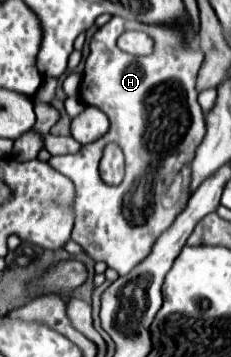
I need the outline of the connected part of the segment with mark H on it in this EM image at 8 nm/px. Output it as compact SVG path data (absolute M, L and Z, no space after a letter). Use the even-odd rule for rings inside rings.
M113 16L103 28L99 28L89 44L91 52L85 60L85 72L83 72L83 84L81 84L81 100L89 106L101 108L109 120L111 128L109 132L81 148L77 154L67 156L51 156L47 162L51 168L67 176L75 184L75 196L73 196L73 212L75 212L75 228L73 228L73 240L85 248L85 252L95 262L105 262L109 268L113 268L119 276L129 274L147 254L151 254L151 248L155 246L159 234L167 230L177 214L181 214L191 198L191 162L195 158L195 150L199 142L203 142L207 124L205 124L205 112L201 110L195 90L197 74L203 64L203 52L193 50L185 40L185 22L173 22L173 24L143 24L135 20L125 20ZM125 30L143 30L155 40L155 50L151 56L145 58L129 58L127 52L117 48L117 38ZM107 144L119 144L125 154L125 180L119 186L107 186L99 178L99 160L103 156L103 148Z

